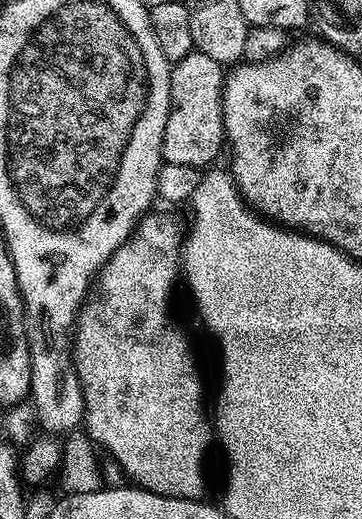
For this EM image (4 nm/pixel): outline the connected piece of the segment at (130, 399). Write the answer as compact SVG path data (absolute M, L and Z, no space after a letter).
M149 213L136 224L132 236L119 247L110 257L110 261L103 269L94 283L94 290L89 294L74 328L74 354L76 356L76 372L82 385L84 394L83 430L93 444L105 447L112 454L112 459L129 475L137 487L143 487L146 491L153 491L166 497L175 499L205 498L204 490L208 483L204 480L204 458L208 455L208 446L214 443L214 427L204 416L204 385L198 367L196 353L192 350L192 343L187 333L174 321L170 315L170 301L174 291L174 285L179 282L182 273L182 252L184 231L168 215L156 215Z

